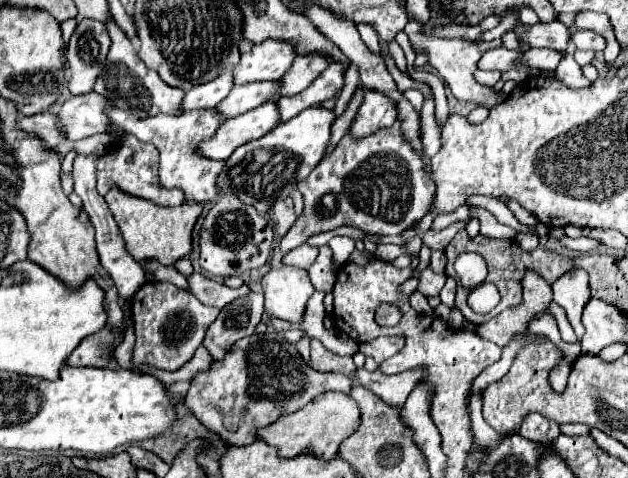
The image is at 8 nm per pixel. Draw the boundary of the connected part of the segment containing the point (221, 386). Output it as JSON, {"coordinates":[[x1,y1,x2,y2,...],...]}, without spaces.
{"coordinates":[[253,333,247,339,239,339,221,361,213,361,209,371,199,373,191,381,185,405,207,429,221,435,227,443,247,445,257,441,257,429,271,425,281,415,303,409,319,393,349,393,351,387,353,377,309,367,287,339]]}

